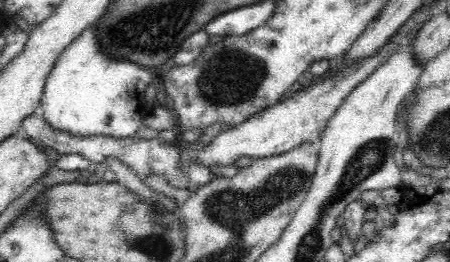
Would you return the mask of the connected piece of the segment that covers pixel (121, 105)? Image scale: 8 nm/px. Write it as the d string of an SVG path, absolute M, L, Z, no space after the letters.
M97 21L93 26L81 32L75 40L57 57L44 84L40 107L44 121L53 130L68 132L71 136L112 136L113 138L129 138L144 124L145 115L152 109L145 97L145 88L152 82L147 67L137 65L125 59L107 57L97 41L96 31L100 26Z

